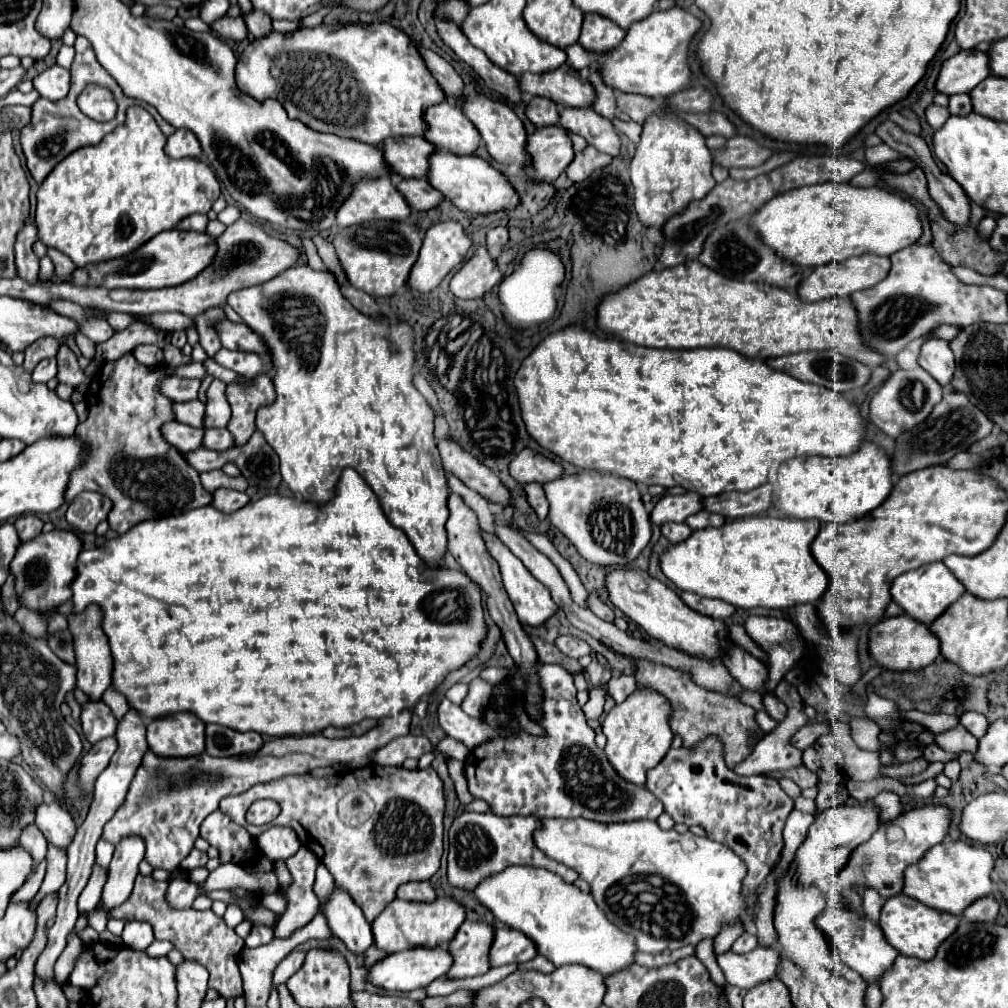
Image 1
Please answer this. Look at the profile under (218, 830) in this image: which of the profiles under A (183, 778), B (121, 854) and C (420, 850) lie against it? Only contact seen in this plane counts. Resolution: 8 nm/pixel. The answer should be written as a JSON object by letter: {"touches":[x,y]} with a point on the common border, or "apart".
{"A":{"touches":[204,819]},"B":"apart","C":{"touches":[237,823]}}

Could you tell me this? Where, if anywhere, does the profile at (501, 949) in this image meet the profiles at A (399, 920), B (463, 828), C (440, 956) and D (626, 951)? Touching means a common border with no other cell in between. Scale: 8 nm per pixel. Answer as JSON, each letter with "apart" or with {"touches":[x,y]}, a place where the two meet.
{"A":"apart","B":"apart","C":"apart","D":{"touches":[524,935]}}

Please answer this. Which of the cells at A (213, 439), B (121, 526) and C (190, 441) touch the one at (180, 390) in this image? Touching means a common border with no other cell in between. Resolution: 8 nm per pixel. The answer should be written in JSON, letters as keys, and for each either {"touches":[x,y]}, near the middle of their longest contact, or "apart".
{"A":"apart","B":{"touches":[162,393]},"C":"apart"}

